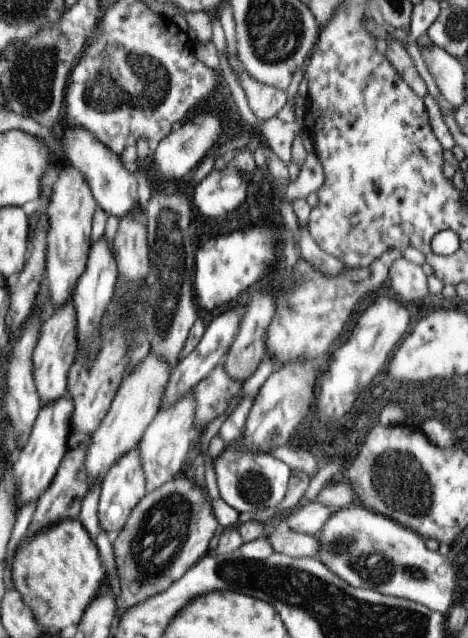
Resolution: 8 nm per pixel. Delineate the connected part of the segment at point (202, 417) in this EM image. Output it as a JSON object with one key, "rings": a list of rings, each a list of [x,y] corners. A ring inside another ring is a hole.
{"rings":[[[219,363],[205,380],[199,381],[192,388],[195,405],[192,428],[195,433],[204,432],[206,424],[225,410],[227,402],[238,392],[242,384],[234,381]]]}

